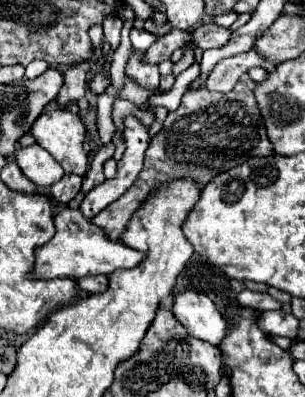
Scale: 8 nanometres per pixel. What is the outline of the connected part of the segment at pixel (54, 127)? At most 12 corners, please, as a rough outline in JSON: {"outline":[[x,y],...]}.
{"outline":[[69,109],[37,117],[31,135],[85,175],[85,123]]}

